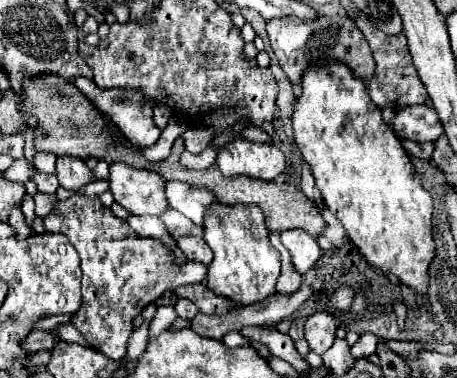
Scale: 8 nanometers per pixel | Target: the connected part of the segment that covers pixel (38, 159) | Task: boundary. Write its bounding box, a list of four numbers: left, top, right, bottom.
[34,152,58,174]

